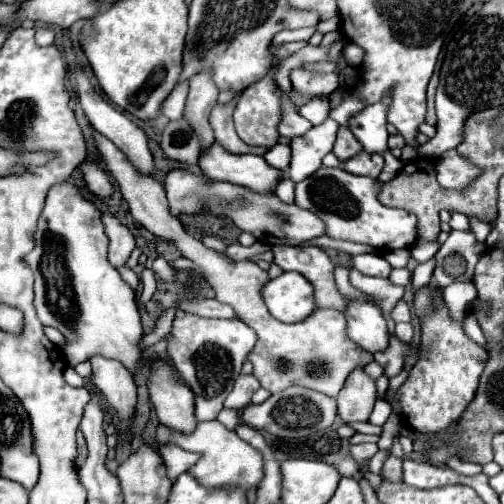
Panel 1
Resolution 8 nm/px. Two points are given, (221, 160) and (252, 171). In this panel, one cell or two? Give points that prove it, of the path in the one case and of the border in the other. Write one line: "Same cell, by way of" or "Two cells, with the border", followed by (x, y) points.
Same cell, by way of (237, 166)

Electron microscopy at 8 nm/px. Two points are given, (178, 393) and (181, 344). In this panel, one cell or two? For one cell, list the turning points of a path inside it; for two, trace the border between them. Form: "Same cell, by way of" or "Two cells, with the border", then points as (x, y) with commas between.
Two cells, with the border (167, 362), (172, 365), (178, 378), (194, 393), (195, 415), (199, 421)

